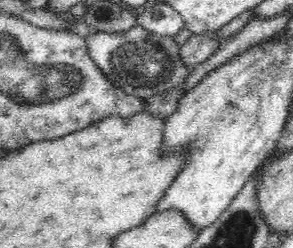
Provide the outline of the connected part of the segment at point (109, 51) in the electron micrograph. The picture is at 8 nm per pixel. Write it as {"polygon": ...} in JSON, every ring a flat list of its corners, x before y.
{"polygon":[[138,23,125,33,95,32,85,38,93,63,115,87,129,95,144,99,176,88,193,69,181,61,180,47,175,43,175,35,154,36]]}

